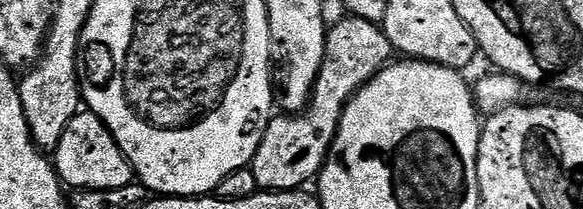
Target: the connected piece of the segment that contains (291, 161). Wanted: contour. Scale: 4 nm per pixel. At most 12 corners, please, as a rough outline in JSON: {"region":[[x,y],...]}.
{"region":[[344,17],[298,113],[265,129],[259,191],[323,170],[343,110],[393,59],[378,22]]}

